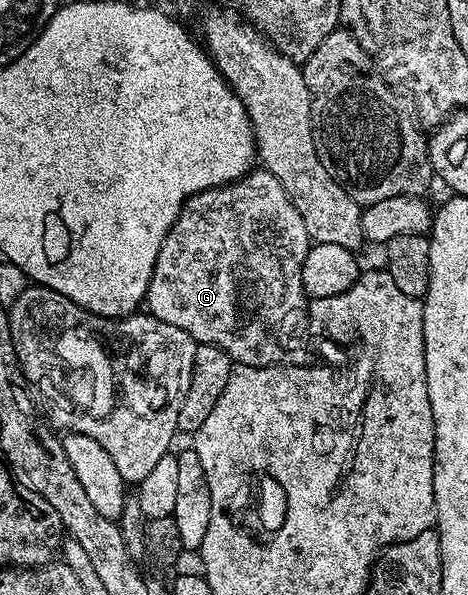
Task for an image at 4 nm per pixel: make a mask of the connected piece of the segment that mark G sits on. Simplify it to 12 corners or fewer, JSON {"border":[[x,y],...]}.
{"border":[[253,168],[184,201],[147,313],[241,366],[308,330],[310,239]]}

